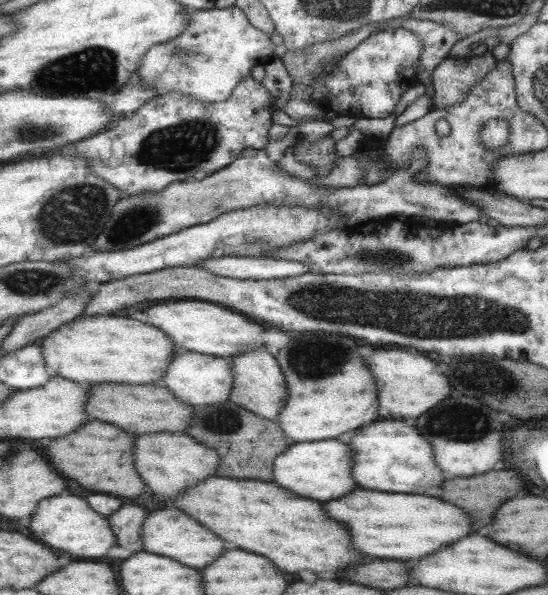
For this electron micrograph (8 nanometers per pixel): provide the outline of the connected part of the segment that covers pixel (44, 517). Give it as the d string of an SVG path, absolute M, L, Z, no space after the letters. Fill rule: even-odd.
M75 494L43 500L33 518L31 530L41 542L59 550L67 550L77 558L103 558L111 552L111 548L119 546L117 534L111 528L111 520L93 510L89 500Z

